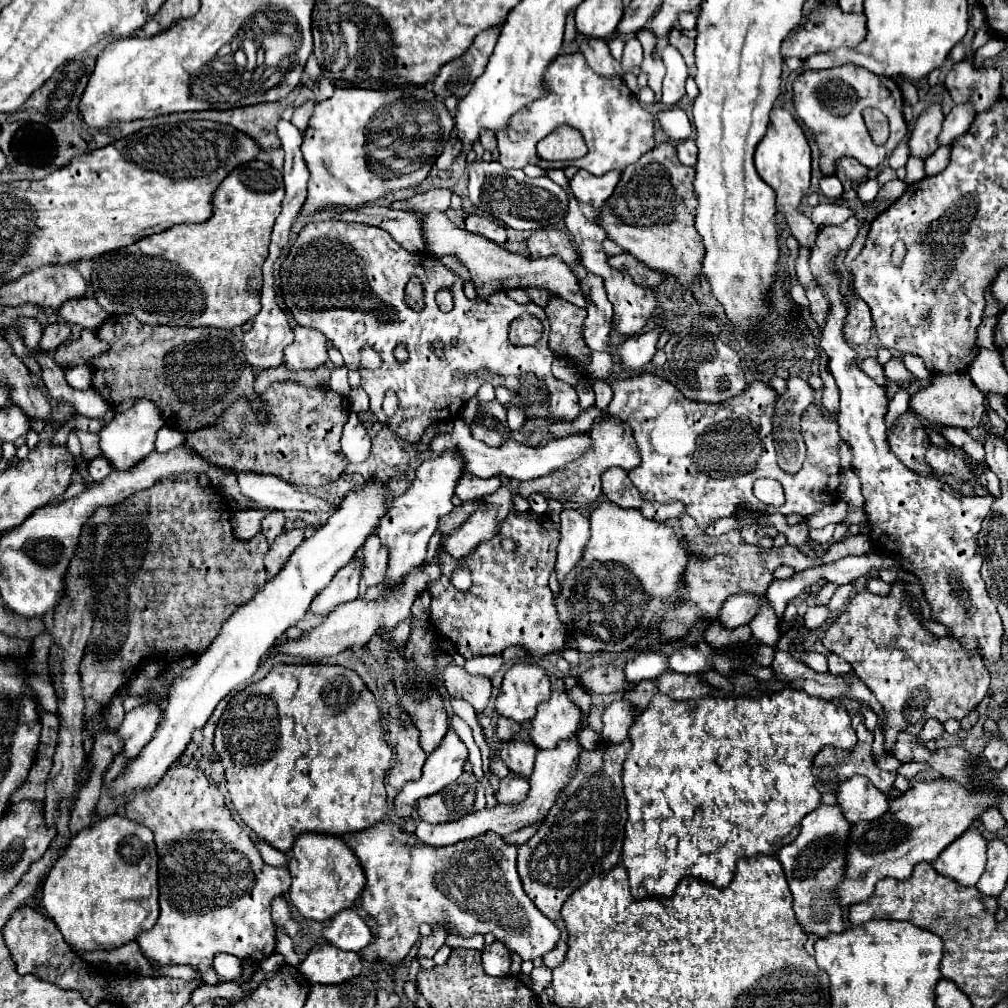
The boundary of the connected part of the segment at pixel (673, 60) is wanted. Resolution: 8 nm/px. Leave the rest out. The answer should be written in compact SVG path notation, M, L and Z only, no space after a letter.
M667 45L663 49L663 63L667 67L665 79L663 79L663 105L671 107L675 105L681 97L685 97L685 81L689 77L687 73L687 65L681 57L681 53L677 49L673 49L673 45Z

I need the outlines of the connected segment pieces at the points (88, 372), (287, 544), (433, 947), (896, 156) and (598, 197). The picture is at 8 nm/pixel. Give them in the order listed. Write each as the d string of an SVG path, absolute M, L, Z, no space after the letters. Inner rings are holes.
M85 363L85 365L71 367L67 371L65 379L73 389L89 389L91 387L91 375L93 375L93 367Z
M293 529L287 533L281 533L269 547L267 555L265 555L265 569L269 573L269 577L273 577L275 573L279 573L281 565L289 559L289 555L293 553L293 549L305 539L303 529Z
M435 925L433 927L433 933L429 935L429 937L423 937L421 939L421 945L419 945L419 955L417 957L433 957L441 947L443 947L443 943L445 943L445 939L447 939L447 929L445 929L445 925Z
M905 135L899 145L897 145L897 149L893 149L893 153L887 157L887 163L889 163L889 167L893 167L893 169L903 167L903 165L907 163L907 159L909 159L909 135ZM899 145L905 145L905 147L899 147Z
M579 169L571 177L569 183L571 183L571 189L573 189L577 201L589 203L593 207L601 207L603 201L613 193L619 177L621 177L621 171L613 171L613 173L605 173L601 177L595 177L589 171Z

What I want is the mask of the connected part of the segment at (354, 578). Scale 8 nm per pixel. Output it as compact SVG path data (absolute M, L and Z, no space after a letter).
M355 555L353 561L349 561L343 569L335 573L331 583L313 599L311 611L317 615L329 615L337 605L353 601L359 593L359 581L361 581L361 555Z

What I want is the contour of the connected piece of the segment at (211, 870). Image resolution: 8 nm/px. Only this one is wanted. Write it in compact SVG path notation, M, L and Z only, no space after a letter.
M173 765L155 789L137 793L137 797L127 805L127 819L153 831L159 855L161 915L151 931L137 937L137 943L149 961L157 965L191 965L195 971L199 971L207 985L217 985L219 977L213 969L213 959L217 953L231 953L257 963L275 953L277 927L271 921L271 901L289 891L290 872L287 865L269 867L263 863L251 837L235 819L231 819L225 797L199 767Z

